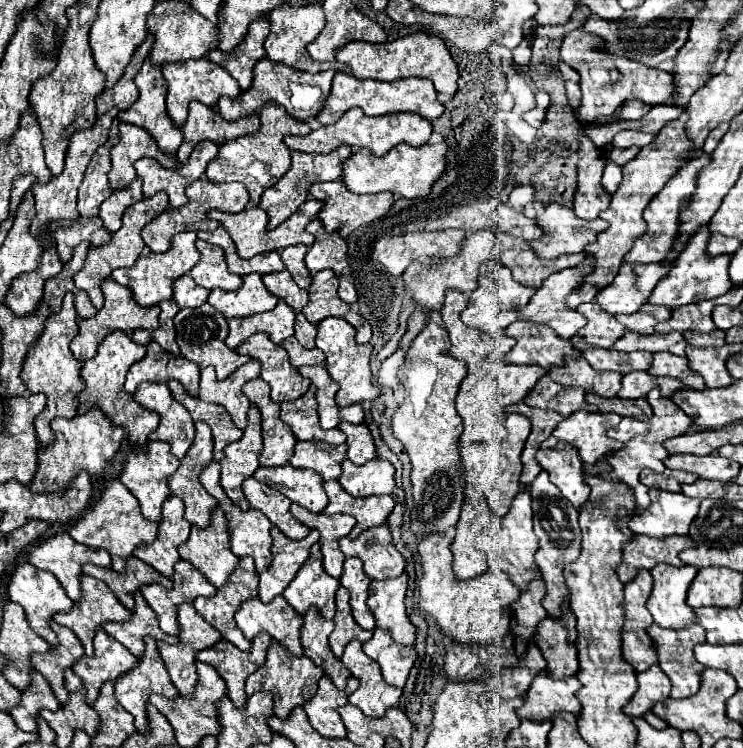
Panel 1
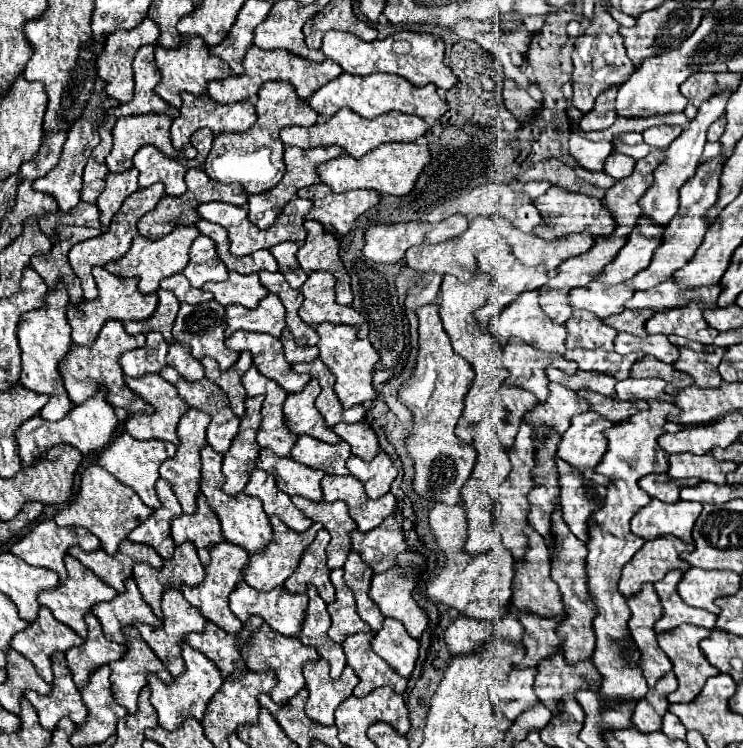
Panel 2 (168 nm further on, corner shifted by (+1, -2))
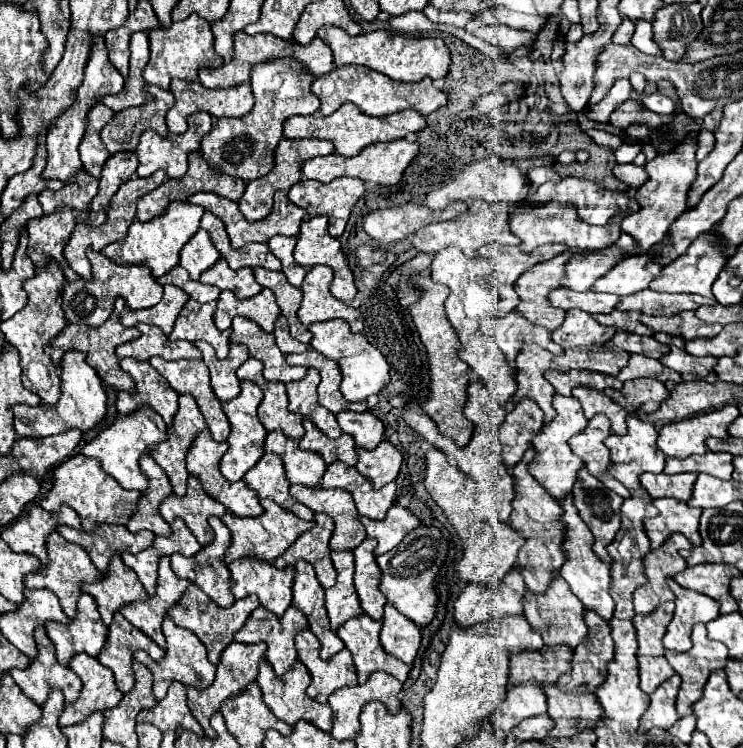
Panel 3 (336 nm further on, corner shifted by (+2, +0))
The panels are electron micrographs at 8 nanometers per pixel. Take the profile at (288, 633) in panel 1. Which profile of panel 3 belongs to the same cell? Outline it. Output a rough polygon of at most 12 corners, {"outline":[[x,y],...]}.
{"outline":[[261,558],[229,564],[235,598],[257,594],[283,616],[291,606],[293,568]]}

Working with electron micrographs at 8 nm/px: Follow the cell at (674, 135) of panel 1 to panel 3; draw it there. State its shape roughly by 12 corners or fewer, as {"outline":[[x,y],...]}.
{"outline":[[565,254],[535,264],[515,280],[517,312],[555,330],[565,310],[549,292],[565,276]]}

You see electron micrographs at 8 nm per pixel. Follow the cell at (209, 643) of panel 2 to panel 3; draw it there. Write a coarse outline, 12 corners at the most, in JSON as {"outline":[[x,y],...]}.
{"outline":[[197,584],[169,608],[217,664],[259,606],[257,594],[217,606]]}

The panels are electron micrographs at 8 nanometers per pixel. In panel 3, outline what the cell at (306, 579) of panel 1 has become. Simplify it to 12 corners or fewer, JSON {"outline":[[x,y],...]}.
{"outline":[[315,514],[315,526],[301,534],[273,564],[307,560],[323,588],[335,584],[329,558],[333,520]]}

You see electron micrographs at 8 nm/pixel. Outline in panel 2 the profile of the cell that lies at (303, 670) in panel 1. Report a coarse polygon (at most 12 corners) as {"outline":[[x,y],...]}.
{"outline":[[268,624],[242,648],[252,672],[272,670],[270,692],[286,704],[304,686],[304,664],[318,660],[298,638]]}

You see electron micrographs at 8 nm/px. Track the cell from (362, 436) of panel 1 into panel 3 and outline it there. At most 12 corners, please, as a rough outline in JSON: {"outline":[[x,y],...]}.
{"outline":[[343,410],[337,422],[359,448],[383,440],[383,422],[371,412]]}

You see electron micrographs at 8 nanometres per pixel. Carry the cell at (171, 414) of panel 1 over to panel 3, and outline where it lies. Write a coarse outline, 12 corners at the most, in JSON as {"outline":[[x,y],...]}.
{"outline":[[123,358],[135,392],[117,392],[117,410],[149,404],[169,426],[179,394],[149,364]]}

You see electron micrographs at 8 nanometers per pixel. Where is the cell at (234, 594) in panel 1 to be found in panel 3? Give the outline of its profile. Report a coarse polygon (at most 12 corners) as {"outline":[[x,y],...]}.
{"outline":[[209,518],[215,540],[195,556],[171,554],[179,578],[229,608],[233,580],[223,560],[231,534]]}

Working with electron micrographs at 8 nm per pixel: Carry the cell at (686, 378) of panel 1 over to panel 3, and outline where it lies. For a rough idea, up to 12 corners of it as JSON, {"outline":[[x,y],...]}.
{"outline":[[631,354],[617,376],[621,382],[655,378],[681,382],[681,376],[655,358]]}

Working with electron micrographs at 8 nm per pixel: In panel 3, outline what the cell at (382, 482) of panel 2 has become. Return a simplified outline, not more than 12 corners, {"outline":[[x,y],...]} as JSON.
{"outline":[[387,440],[359,448],[355,468],[383,488],[399,474],[403,454]]}

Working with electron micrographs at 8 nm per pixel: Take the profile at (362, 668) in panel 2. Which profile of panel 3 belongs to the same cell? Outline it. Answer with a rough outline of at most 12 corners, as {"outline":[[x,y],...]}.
{"outline":[[349,618],[337,636],[361,684],[377,670],[405,682],[409,666],[385,654],[381,620]]}

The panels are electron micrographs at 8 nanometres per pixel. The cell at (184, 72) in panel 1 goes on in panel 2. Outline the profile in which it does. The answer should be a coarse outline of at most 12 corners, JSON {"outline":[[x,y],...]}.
{"outline":[[200,38],[156,46],[162,80],[154,92],[174,108],[182,92],[202,96],[230,66]]}

